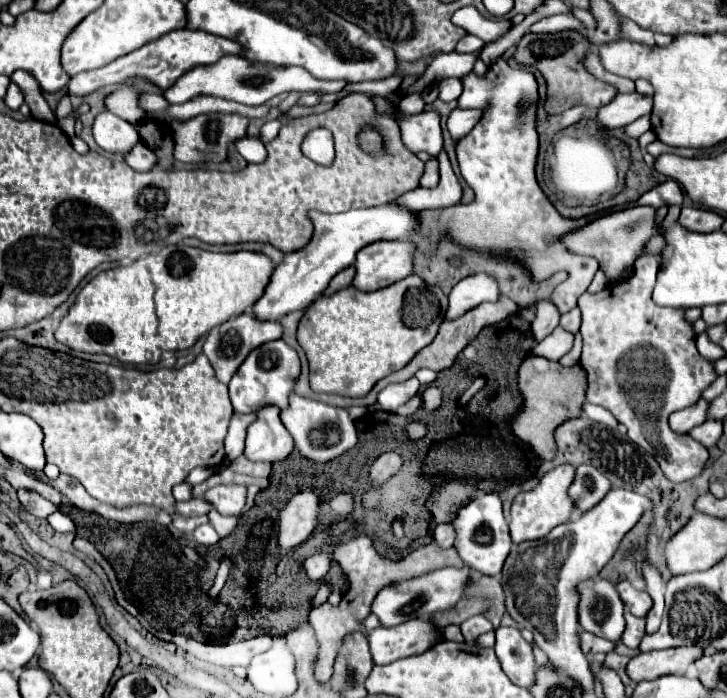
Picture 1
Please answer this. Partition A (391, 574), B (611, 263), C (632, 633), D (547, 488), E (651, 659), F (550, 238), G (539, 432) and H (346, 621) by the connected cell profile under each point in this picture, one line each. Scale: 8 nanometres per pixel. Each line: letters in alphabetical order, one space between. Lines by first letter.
A H
B
C
D
E
F
G

